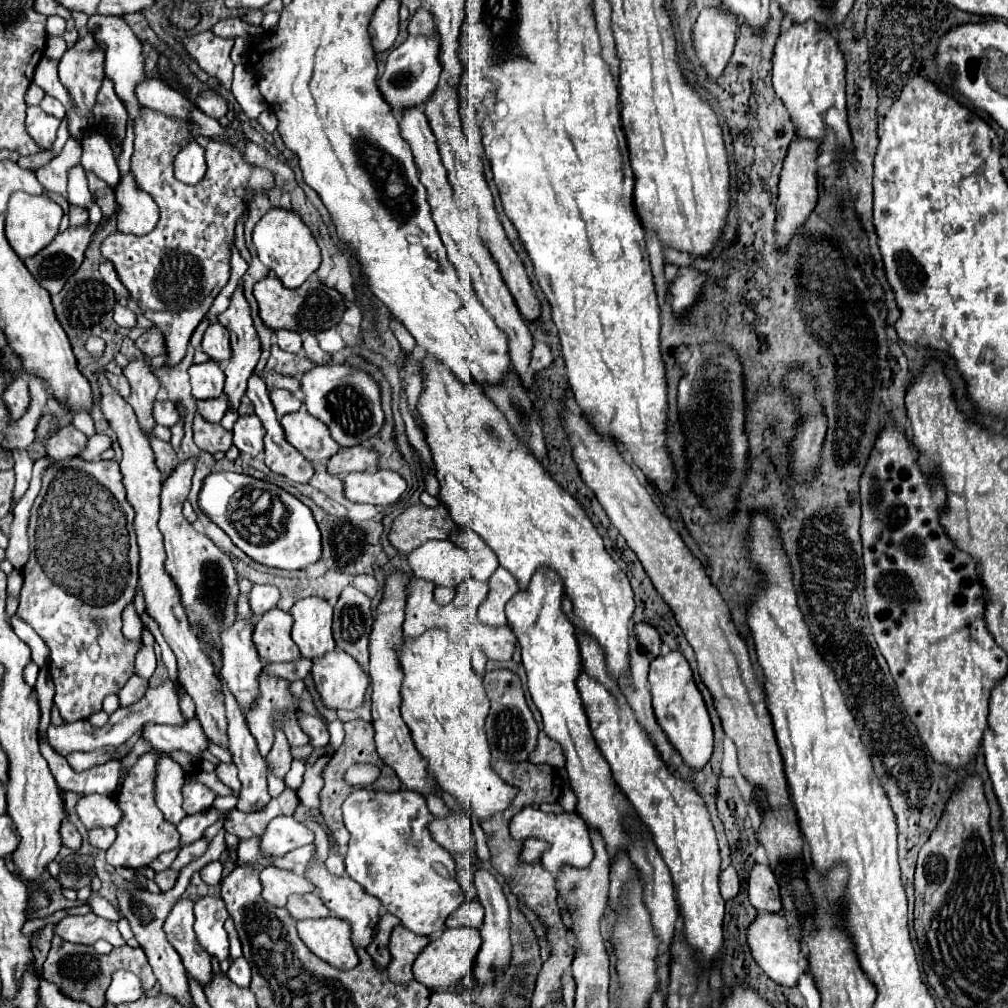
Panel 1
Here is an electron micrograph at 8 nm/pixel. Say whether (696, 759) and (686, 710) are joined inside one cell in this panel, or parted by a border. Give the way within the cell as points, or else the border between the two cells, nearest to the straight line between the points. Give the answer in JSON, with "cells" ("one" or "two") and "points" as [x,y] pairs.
{"cells":"one","points":[[692,744]]}

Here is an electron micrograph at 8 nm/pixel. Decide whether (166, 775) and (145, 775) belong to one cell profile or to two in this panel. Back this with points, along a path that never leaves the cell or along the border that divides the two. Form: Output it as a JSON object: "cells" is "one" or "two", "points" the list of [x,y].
{"cells":"two","points":[[158,752],[160,757],[156,766],[155,801],[157,807],[163,812],[165,819],[177,826]]}

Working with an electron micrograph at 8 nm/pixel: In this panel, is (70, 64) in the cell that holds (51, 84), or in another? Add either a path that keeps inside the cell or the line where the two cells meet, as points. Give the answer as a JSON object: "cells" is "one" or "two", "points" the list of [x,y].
{"cells":"two","points":[[58,60],[59,79],[61,80],[61,83],[63,83],[63,85],[67,88],[67,91],[69,92],[72,101],[72,109],[66,110]]}

